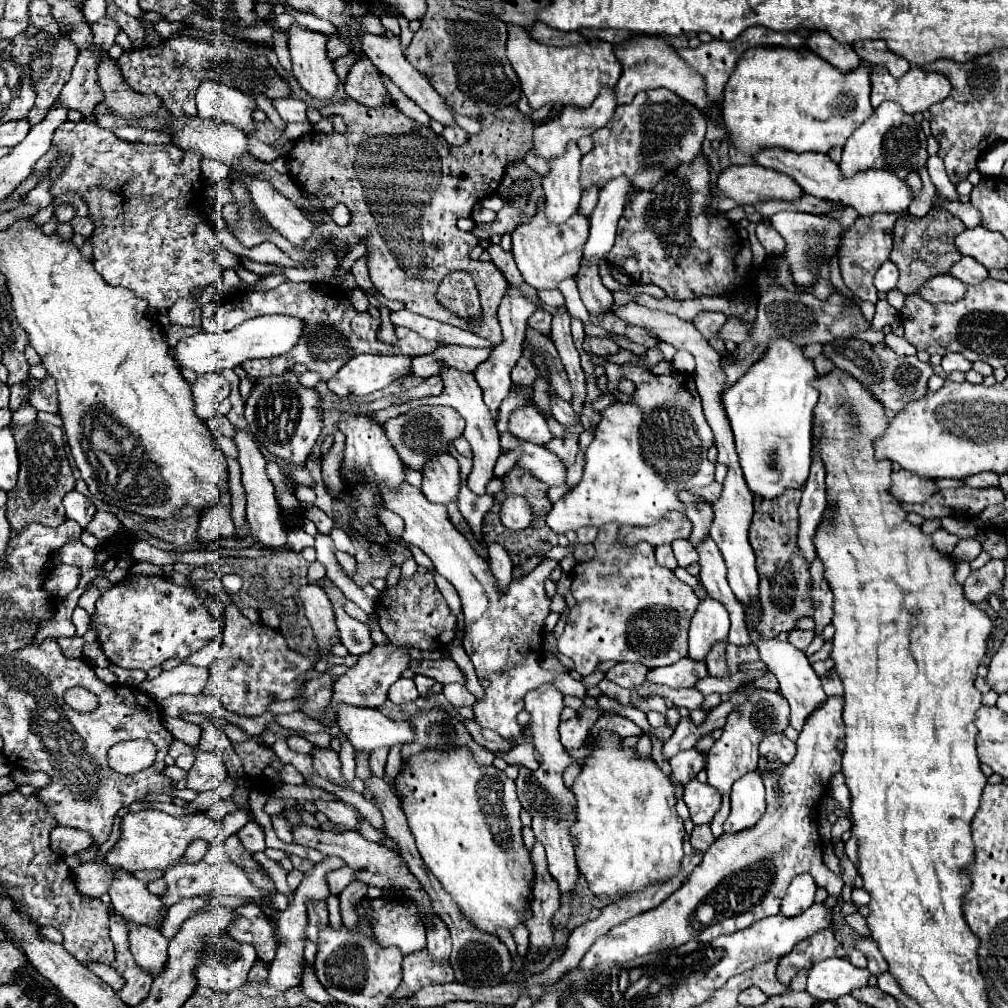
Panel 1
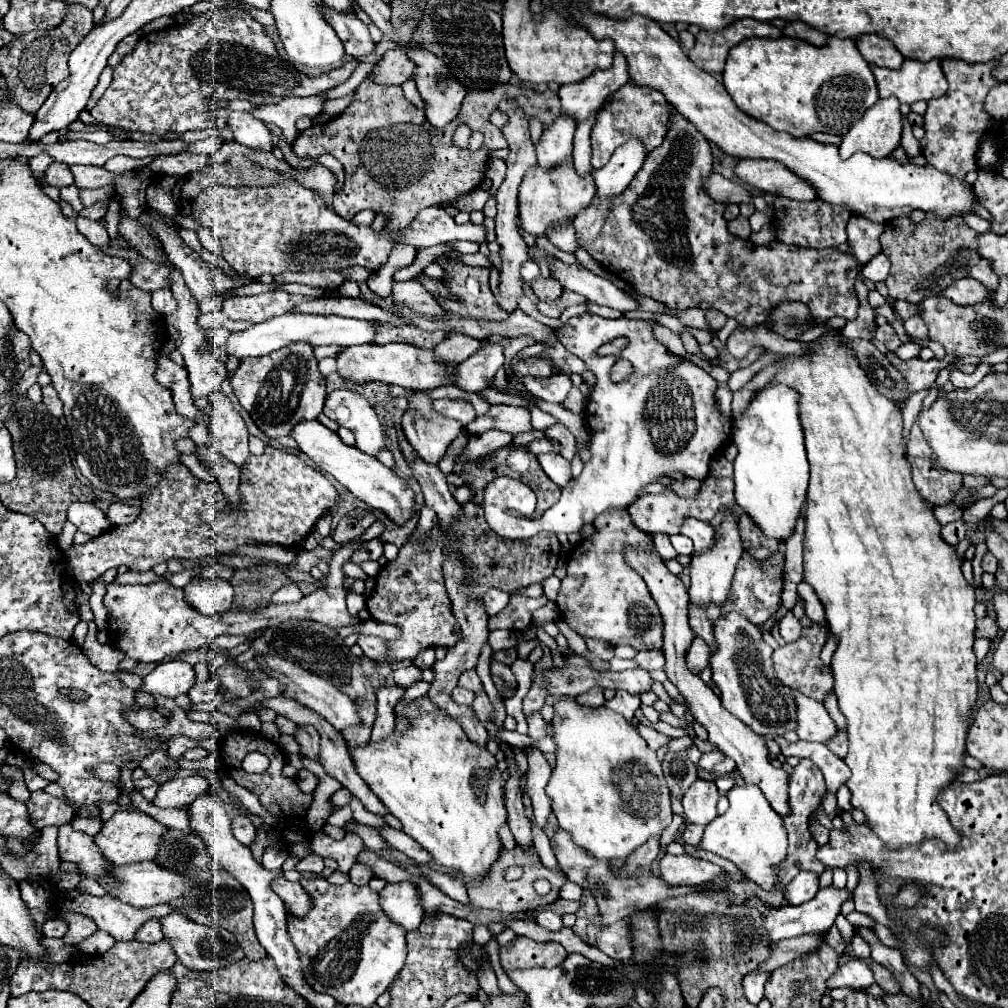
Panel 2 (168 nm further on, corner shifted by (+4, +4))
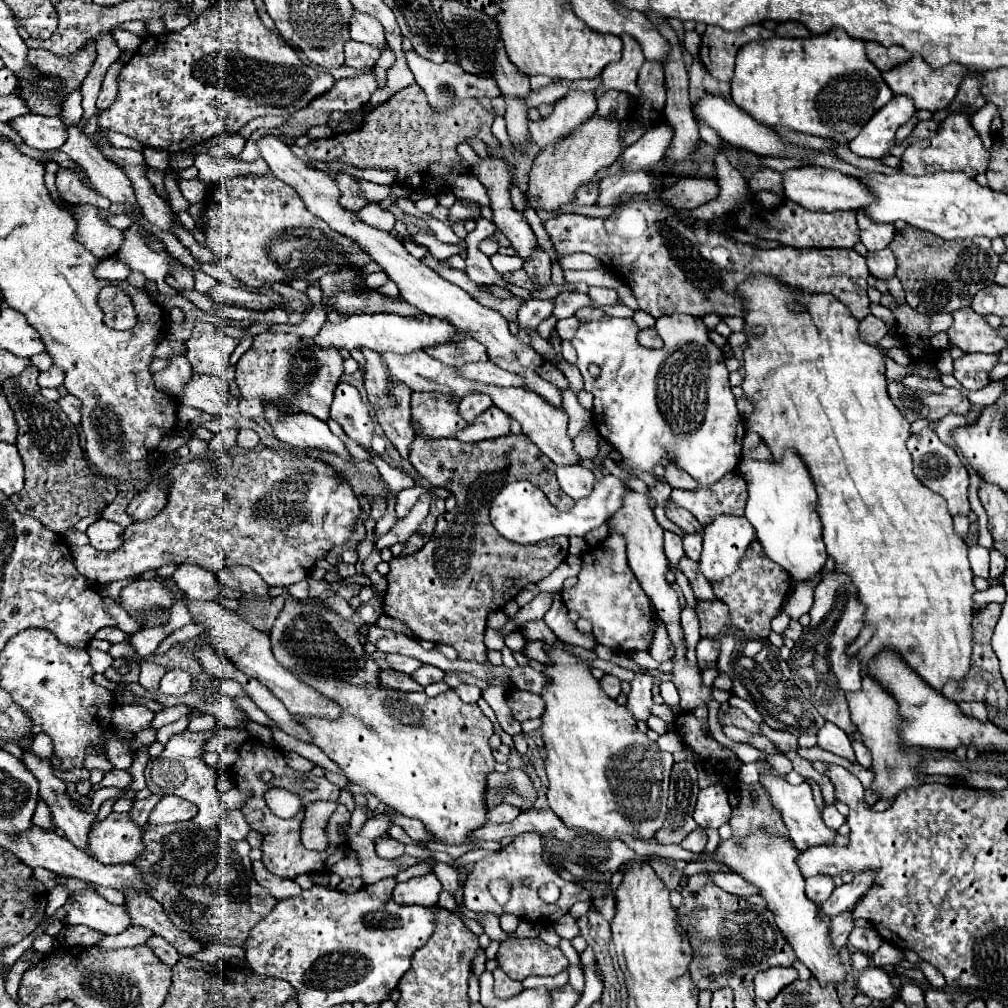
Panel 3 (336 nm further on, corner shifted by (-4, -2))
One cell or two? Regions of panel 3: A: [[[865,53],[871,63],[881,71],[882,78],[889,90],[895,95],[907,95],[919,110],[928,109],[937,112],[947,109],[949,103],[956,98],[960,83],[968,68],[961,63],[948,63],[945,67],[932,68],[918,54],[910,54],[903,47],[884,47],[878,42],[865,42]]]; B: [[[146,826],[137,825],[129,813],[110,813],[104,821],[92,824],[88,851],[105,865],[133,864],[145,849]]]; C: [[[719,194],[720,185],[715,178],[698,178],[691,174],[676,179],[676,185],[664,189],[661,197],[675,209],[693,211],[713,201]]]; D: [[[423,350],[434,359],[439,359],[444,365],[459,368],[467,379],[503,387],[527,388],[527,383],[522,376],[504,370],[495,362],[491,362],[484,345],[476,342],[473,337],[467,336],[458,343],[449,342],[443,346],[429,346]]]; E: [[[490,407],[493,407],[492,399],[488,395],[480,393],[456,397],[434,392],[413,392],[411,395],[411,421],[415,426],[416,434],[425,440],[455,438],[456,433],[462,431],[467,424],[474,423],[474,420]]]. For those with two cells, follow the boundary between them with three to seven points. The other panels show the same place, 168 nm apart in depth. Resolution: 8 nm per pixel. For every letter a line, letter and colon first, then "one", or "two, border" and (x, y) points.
A: two, border (911, 54), (905, 62), (897, 64), (890, 70), (881, 72)
B: one
C: one
D: two, border (488, 360), (472, 361), (462, 364), (459, 368)
E: two, border (461, 397), (458, 401), (457, 413), (466, 424)

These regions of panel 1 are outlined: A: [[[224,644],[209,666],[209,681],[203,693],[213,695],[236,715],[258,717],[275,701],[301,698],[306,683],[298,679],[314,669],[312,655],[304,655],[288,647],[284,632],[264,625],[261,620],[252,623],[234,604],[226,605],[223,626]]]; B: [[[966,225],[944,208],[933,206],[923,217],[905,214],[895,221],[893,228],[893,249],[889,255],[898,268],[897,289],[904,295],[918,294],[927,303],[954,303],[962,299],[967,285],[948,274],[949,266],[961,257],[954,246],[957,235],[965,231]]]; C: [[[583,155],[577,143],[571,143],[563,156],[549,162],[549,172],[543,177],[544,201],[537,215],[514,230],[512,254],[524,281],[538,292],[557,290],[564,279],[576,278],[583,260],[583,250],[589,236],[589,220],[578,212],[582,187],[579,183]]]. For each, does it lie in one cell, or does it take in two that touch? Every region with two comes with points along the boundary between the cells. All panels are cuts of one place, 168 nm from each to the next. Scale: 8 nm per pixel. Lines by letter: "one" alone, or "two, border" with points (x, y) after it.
A: one
B: two, border (947, 274), (941, 273), (930, 276), (919, 287), (916, 291), (917, 293)
C: two, border (543, 202), (543, 214), (555, 224), (562, 224), (577, 212)

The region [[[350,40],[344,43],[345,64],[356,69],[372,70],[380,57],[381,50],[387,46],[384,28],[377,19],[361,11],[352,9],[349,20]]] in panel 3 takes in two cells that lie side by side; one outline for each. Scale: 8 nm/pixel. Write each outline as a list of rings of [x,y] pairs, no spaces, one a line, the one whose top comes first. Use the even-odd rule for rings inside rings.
[[[352,9],[351,18],[349,20],[350,37],[355,41],[368,43],[369,46],[382,50],[387,46],[384,28],[377,19],[370,15],[361,13],[361,11]]]
[[[350,38],[344,43],[345,64],[351,68],[356,69],[370,69],[372,70],[376,61],[380,57],[381,50],[376,47],[369,46],[368,43],[355,41]]]

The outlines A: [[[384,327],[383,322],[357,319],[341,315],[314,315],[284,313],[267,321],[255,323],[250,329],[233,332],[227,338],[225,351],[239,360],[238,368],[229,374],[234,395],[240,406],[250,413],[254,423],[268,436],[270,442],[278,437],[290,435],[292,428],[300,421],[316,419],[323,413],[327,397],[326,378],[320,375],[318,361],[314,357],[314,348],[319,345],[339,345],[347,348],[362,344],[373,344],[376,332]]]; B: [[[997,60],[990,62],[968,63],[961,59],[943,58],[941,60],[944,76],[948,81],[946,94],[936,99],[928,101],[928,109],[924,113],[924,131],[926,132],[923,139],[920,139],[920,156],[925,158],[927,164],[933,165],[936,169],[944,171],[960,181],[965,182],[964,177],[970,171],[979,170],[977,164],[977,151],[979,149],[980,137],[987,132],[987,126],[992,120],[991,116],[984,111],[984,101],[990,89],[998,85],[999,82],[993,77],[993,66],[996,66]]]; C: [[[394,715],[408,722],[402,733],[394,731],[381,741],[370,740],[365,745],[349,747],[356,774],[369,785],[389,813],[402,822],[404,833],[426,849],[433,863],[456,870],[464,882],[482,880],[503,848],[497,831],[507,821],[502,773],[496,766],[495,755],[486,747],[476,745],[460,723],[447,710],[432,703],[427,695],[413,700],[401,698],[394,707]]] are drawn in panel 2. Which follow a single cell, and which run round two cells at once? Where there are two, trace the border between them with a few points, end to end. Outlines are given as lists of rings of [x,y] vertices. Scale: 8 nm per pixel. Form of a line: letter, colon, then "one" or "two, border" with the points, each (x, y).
A: two, border (314, 347), (307, 342), (292, 342), (266, 354), (255, 357), (248, 355), (238, 359)
B: one
C: one

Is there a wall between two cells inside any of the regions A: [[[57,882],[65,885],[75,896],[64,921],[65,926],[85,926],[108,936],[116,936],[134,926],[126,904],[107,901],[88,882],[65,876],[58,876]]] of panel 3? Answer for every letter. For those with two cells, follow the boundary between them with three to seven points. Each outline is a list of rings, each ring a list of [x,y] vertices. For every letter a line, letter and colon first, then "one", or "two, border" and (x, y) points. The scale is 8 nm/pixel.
A: one

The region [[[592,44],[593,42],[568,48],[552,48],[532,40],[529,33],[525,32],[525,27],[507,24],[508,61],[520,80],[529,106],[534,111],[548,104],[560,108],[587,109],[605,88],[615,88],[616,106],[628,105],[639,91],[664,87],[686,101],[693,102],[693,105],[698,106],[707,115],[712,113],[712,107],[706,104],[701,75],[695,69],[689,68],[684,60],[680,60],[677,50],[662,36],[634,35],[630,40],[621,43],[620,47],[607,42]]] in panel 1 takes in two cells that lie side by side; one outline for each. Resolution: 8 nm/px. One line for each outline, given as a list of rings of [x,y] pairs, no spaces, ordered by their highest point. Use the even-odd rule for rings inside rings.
[[[507,24],[508,61],[520,80],[522,92],[526,95],[529,106],[534,111],[548,104],[560,108],[587,109],[605,88],[615,88],[623,69],[613,46],[607,42],[599,42],[600,45],[592,44],[593,42],[576,44],[568,48],[552,48],[532,40],[529,33],[525,32],[525,27]]]
[[[634,35],[630,40],[621,43],[620,47],[613,46],[614,53],[618,58],[618,62],[622,65],[622,75],[618,80],[618,84],[615,85],[614,99],[616,100],[616,106],[628,105],[628,102],[634,100],[634,96],[639,91],[648,91],[648,89],[662,88],[670,89],[676,95],[683,97],[686,101],[693,102],[693,105],[705,111],[707,115],[710,115],[712,107],[706,104],[705,100],[705,86],[701,75],[696,72],[695,69],[689,68],[689,65],[685,64],[684,60],[680,60],[677,56],[677,50],[663,39],[662,36],[645,36],[645,35]]]

